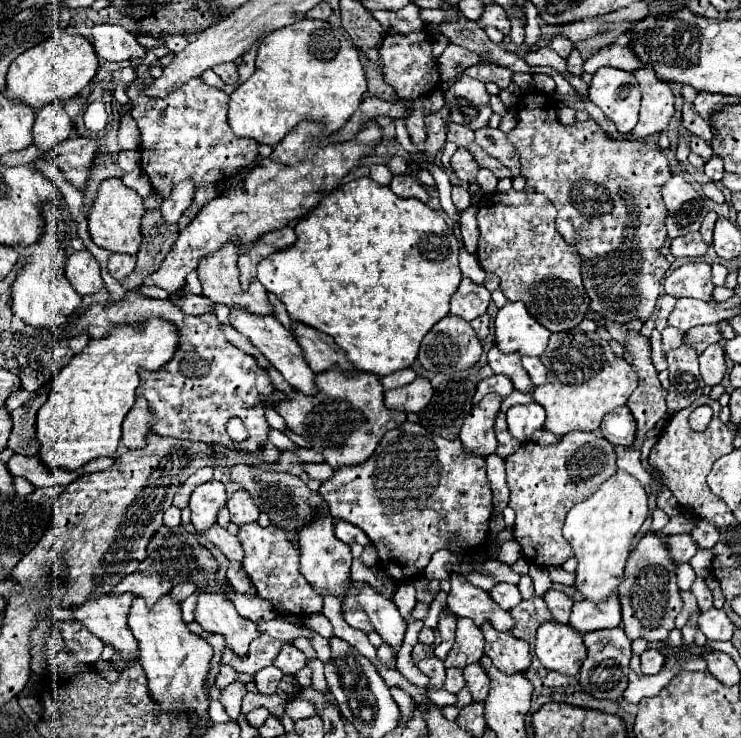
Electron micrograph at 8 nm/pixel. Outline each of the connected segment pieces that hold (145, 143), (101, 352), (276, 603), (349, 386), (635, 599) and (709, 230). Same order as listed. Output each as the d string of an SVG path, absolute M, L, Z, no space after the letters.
M137 66L135 72L143 84L133 84L127 96L133 104L131 116L141 132L141 168L151 178L157 194L167 198L173 186L185 178L193 178L197 186L207 186L255 162L257 142L235 136L227 126L227 92L203 84L201 78L193 78L167 98L147 98L143 88L151 82L149 66Z
M147 318L143 322L121 324L111 328L99 340L89 340L87 348L73 354L71 362L59 372L47 402L37 412L37 440L41 442L41 460L47 466L61 470L81 470L85 462L99 456L115 456L121 440L121 424L135 402L135 388L139 386L139 370L155 372L161 368L157 358L163 358L163 366L173 358L179 346L179 330L163 318Z
M257 522L245 524L239 530L239 540L245 550L243 570L249 574L251 582L257 588L257 596L271 602L273 608L281 614L309 616L323 610L323 598L299 572L299 546L289 542L285 532L277 526L261 528Z
M331 368L331 370L315 376L315 384L319 388L319 392L315 396L305 396L305 394L295 392L293 398L279 402L277 412L285 418L285 422L291 426L291 430L295 434L309 440L311 446L325 456L327 464L333 470L339 470L343 466L363 464L375 452L375 448L381 442L381 438L385 436L385 432L393 430L395 426L401 426L407 420L403 412L395 412L395 410L385 408L385 404L383 404L383 386L381 386L379 378L371 372L361 372L359 376L345 376L337 368Z
M645 534L635 550L629 554L623 582L619 584L619 600L623 608L623 630L629 640L645 638L647 642L667 640L673 630L675 618L681 612L681 598L675 576L675 562L667 554L667 546L663 542L663 534Z
M709 212L701 224L701 236L707 244L711 244L711 238L713 238L713 228L715 228L715 222L717 222L717 214L715 212Z

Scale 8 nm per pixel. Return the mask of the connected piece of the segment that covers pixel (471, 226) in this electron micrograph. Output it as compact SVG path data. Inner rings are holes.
M471 206L469 210L461 212L461 236L465 250L469 254L477 252L477 240L479 240L479 228L477 228L477 206Z

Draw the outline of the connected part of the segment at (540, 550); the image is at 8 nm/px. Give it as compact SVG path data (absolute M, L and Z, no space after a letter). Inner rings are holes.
M569 432L553 446L527 442L521 444L515 454L505 458L507 484L511 490L509 506L517 514L513 534L529 562L547 568L561 566L573 556L569 542L561 534L565 516L575 504L595 494L595 490L611 478L615 470L613 444L595 432Z

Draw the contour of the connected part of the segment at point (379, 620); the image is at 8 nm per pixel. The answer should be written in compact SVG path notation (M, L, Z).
M351 582L351 588L359 588L357 602L363 606L363 610L369 614L369 620L375 628L375 632L383 638L387 646L393 648L393 652L399 652L399 646L405 636L405 620L401 618L397 606L377 594L371 586L363 586L359 582Z

